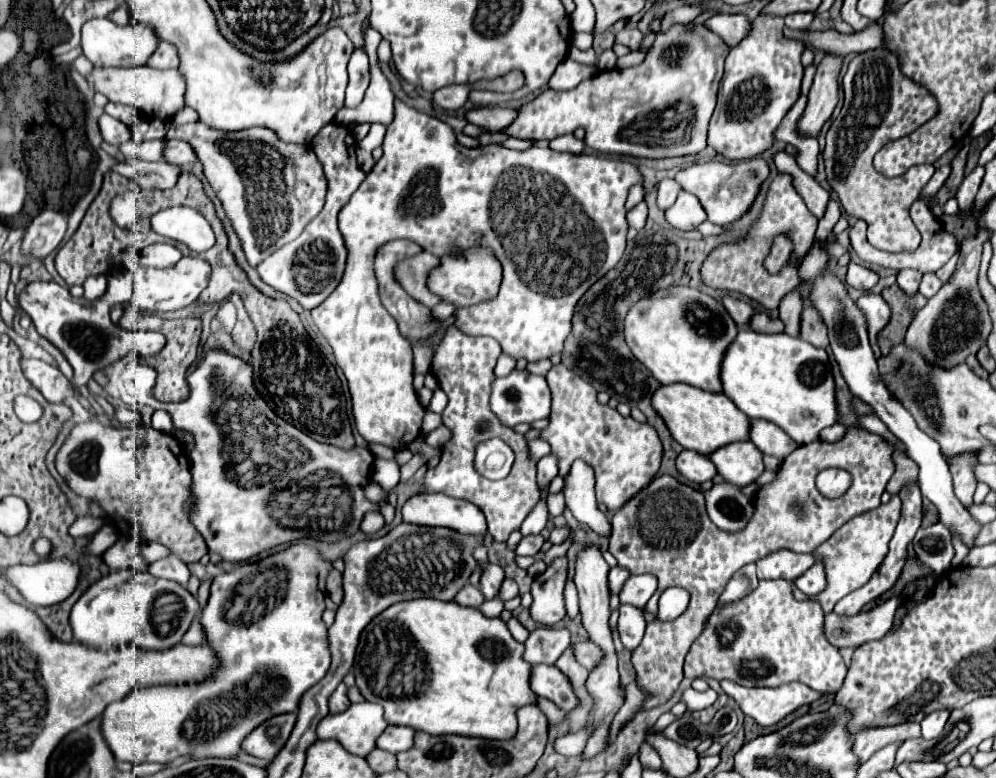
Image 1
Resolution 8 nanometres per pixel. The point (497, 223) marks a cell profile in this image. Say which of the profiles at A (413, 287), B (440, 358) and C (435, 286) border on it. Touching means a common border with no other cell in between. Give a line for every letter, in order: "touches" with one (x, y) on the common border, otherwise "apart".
A: touches (430, 252)
B: touches (479, 335)
C: touches (498, 260)

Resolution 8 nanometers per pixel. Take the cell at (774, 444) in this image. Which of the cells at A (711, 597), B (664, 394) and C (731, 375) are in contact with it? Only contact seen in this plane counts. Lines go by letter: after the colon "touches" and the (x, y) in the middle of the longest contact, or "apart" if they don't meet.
A: touches (791, 452)
B: touches (747, 429)
C: touches (779, 427)

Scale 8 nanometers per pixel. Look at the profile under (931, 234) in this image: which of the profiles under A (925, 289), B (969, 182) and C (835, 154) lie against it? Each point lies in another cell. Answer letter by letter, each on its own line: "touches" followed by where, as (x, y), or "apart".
A: touches (931, 271)
B: apart
C: touches (889, 250)

